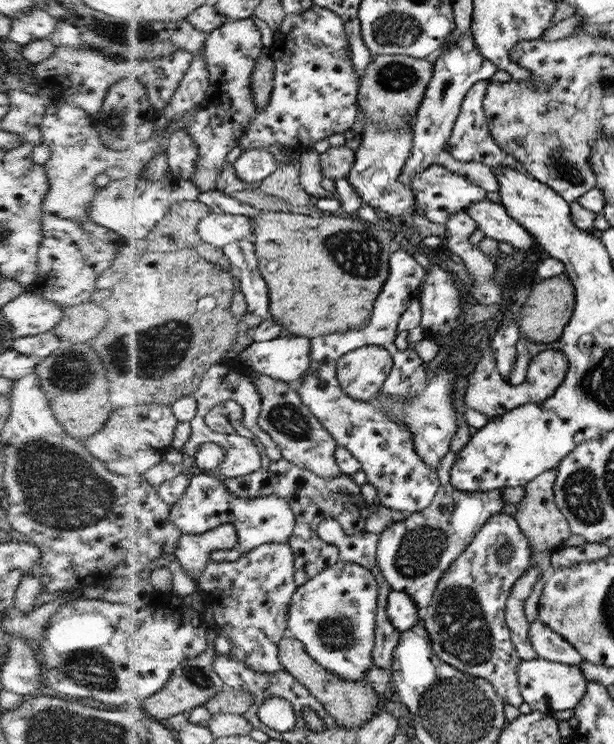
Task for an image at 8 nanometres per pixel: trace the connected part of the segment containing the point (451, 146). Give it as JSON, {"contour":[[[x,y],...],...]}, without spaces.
{"contour":[[[480,80],[476,83],[470,91],[467,92],[466,98],[463,100],[462,110],[459,112],[459,116],[456,119],[454,131],[451,133],[450,139],[447,141],[447,145],[444,148],[446,152],[449,152],[456,160],[462,162],[482,162],[486,166],[490,166],[492,170],[496,167],[514,167],[524,174],[530,175],[525,171],[523,162],[516,160],[513,156],[510,156],[504,149],[500,149],[492,135],[490,135],[490,129],[488,121],[483,111],[483,100],[486,94],[486,80]]]}

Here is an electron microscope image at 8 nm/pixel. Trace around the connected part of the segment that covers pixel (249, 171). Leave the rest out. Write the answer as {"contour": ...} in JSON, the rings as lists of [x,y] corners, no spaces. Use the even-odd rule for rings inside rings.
{"contour":[[[267,148],[250,149],[244,152],[235,162],[237,173],[246,182],[264,182],[279,170],[276,155]]]}

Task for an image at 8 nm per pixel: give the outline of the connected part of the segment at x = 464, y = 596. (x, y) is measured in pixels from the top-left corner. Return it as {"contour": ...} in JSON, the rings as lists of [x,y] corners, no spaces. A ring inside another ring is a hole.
{"contour":[[[496,514],[483,525],[483,529],[475,535],[475,539],[468,545],[463,555],[448,567],[446,574],[439,580],[431,606],[422,610],[423,628],[431,637],[436,656],[462,672],[468,672],[472,676],[482,676],[491,681],[498,695],[510,706],[516,707],[519,707],[524,699],[518,675],[522,659],[511,640],[511,630],[506,620],[506,604],[516,582],[535,564],[535,550],[531,538],[524,535],[516,518],[508,514]],[[504,545],[510,545],[512,549],[512,556],[508,562],[500,562],[496,558],[500,546],[504,547]]]}

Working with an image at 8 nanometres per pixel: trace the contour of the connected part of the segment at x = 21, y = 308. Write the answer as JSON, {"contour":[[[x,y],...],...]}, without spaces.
{"contour":[[[28,290],[2,307],[14,338],[54,332],[62,318],[59,304]]]}

